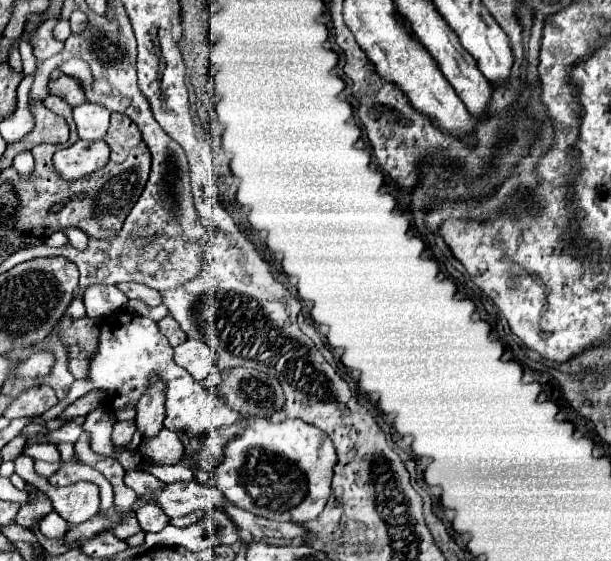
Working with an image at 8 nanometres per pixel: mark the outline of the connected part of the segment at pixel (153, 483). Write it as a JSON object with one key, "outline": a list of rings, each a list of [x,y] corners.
{"outline":[[[127,471],[125,473],[125,485],[131,487],[137,495],[143,495],[143,491],[155,491],[161,487],[161,481],[155,479],[149,473],[141,473],[141,471]]]}

